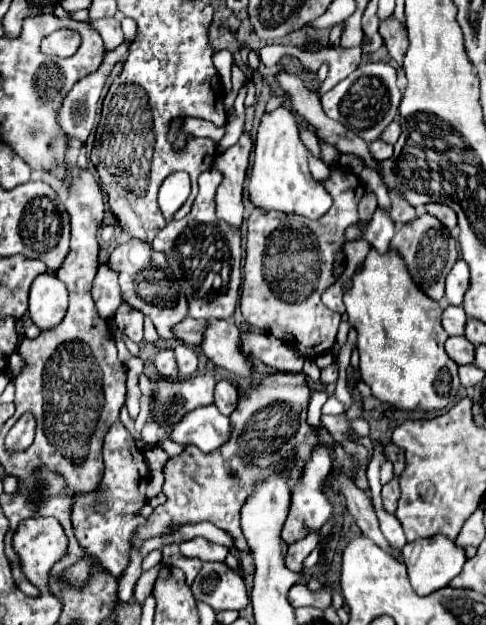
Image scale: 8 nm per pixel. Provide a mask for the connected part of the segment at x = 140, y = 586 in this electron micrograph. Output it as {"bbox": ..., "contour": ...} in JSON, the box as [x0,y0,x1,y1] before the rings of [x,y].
{"bbox":[134,562,164,604],"contour":[[[160,562],[160,564],[156,564],[156,566],[150,568],[150,570],[146,570],[146,572],[140,576],[140,580],[138,580],[138,584],[136,584],[136,590],[134,590],[134,600],[136,600],[136,602],[144,604],[144,600],[150,596],[150,590],[152,590],[154,580],[156,580],[156,576],[158,576],[158,570],[160,570],[162,566],[164,566],[164,564]]]}

